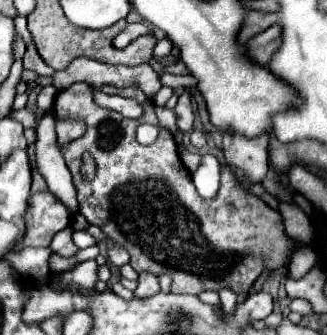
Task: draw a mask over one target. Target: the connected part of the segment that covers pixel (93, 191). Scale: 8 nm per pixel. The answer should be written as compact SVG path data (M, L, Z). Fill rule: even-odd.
M74 83L72 87L56 95L54 113L58 117L82 119L86 123L84 137L62 145L62 155L74 177L80 213L92 225L100 227L108 239L126 247L126 251L132 257L130 265L138 273L146 271L154 275L162 275L162 273L170 275L172 277L170 293L198 295L202 291L220 291L224 287L232 289L234 293L244 293L254 285L254 281L262 275L264 269L276 269L288 265L292 249L298 249L300 243L286 237L282 217L278 215L278 211L272 211L262 199L258 199L246 187L242 187L232 167L222 165L222 191L218 191L214 199L202 199L196 193L188 169L180 161L178 145L170 131L162 129L162 137L158 137L156 143L146 147L136 141L136 127L140 123L158 123L152 99L148 99L146 95L124 95L144 105L144 117L126 119L120 113L112 113L108 109L98 107L92 101L92 93L94 89L88 83ZM84 153L90 153L96 163L96 175L90 181L84 181L80 173Z

